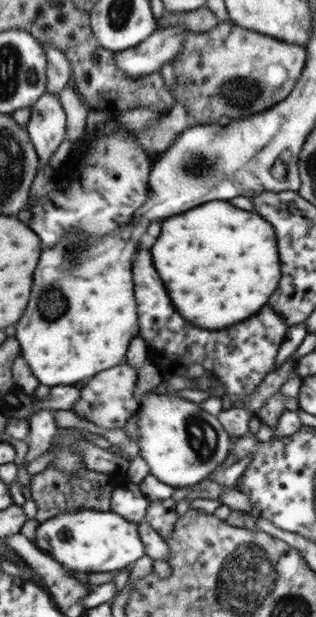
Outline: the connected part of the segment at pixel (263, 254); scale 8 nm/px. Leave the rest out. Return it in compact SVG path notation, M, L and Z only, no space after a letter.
M210 201L198 206L198 208L192 208L190 212L184 212L184 214L178 214L178 216L164 220L162 222L162 234L158 236L158 240L154 242L152 248L154 248L154 264L158 264L158 272L162 272L162 280L166 280L166 288L170 288L170 296L174 296L174 304L178 304L178 312L182 312L182 316L186 316L186 320L190 320L192 324L198 324L200 328L218 330L218 328L226 328L230 324L236 324L240 320L250 318L270 300L272 292L278 288L278 282L280 282L280 258L278 258L274 228L270 226L270 222L266 222L258 214L240 210L240 208L232 206L229 201Z

